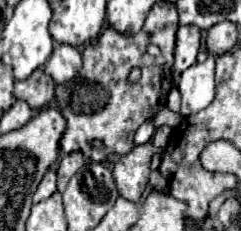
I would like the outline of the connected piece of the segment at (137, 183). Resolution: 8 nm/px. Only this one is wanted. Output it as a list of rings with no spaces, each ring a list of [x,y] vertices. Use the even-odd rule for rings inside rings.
[[[152,142],[134,146],[128,154],[120,156],[114,164],[114,180],[118,186],[120,196],[138,202],[148,186],[148,176],[150,176],[150,158],[154,152],[160,152],[158,148],[152,146]]]

